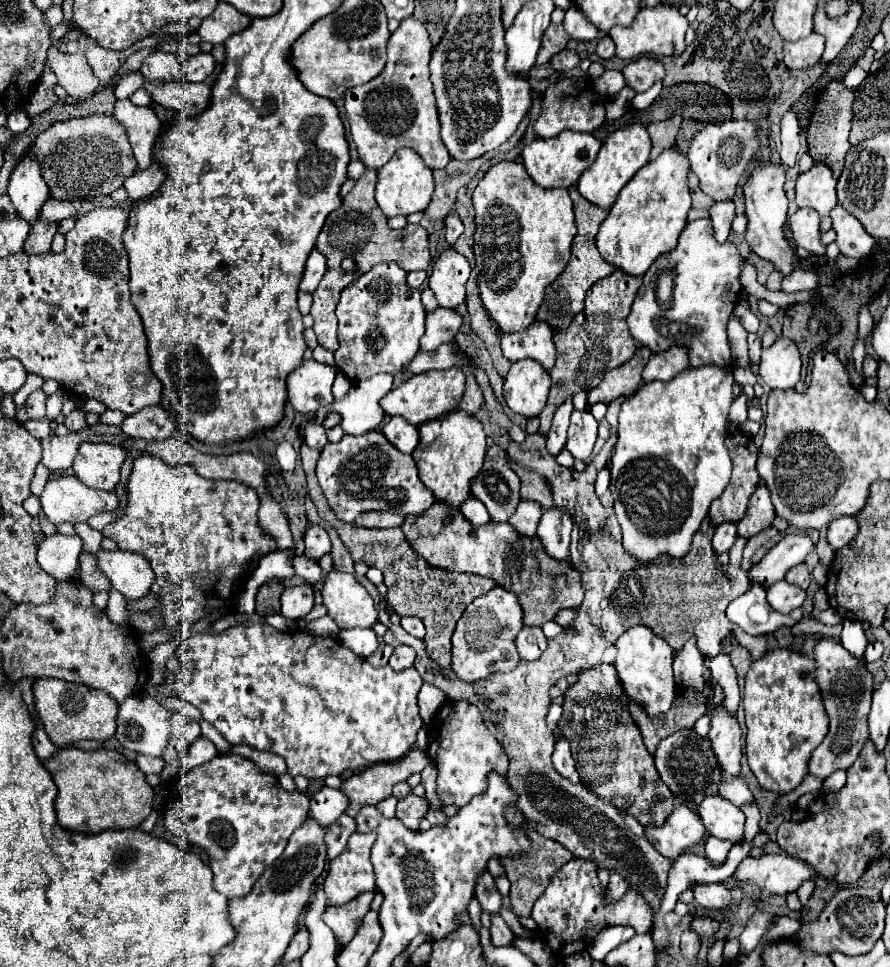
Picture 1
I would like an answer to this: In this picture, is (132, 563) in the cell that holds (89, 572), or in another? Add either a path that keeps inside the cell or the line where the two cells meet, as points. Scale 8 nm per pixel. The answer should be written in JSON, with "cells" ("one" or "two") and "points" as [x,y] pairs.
{"cells":"two","points":[[93,555],[93,557],[96,559],[98,568],[100,568],[100,570],[104,573],[104,576],[106,576],[106,578],[109,580],[111,587]]}

